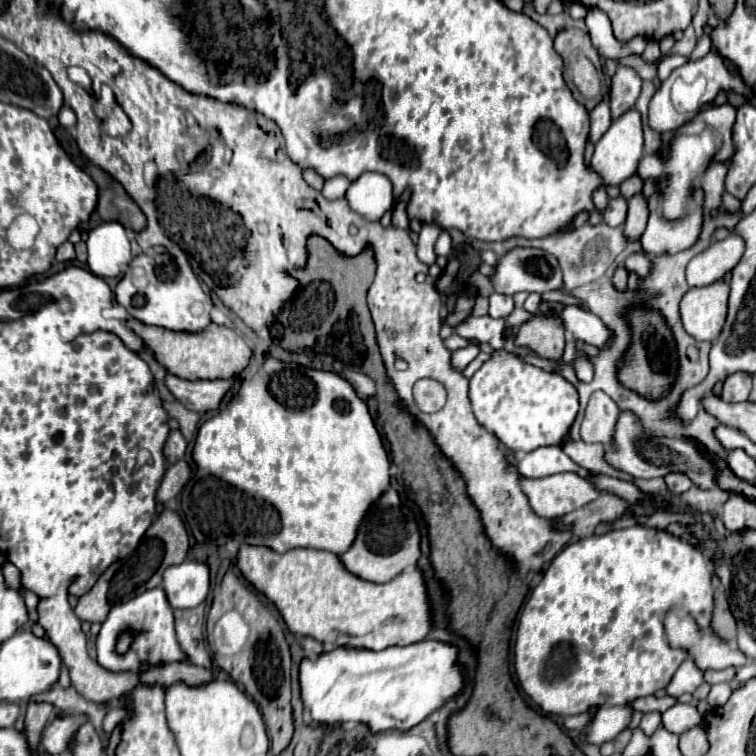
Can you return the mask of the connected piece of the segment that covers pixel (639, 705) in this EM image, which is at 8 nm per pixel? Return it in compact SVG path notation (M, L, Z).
M649 695L649 697L639 697L639 699L631 701L629 707L633 711L643 711L643 713L645 711L659 711L659 713L663 713L669 707L673 707L675 703L677 703L677 699L669 697L669 695L665 695L665 697L653 697L653 695Z

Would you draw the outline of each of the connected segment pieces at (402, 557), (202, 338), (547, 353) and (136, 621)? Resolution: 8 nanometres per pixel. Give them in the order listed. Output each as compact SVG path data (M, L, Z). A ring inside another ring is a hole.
M387 489L371 505L371 511L367 511L363 523L359 525L359 535L355 537L355 543L343 555L339 555L339 561L343 563L343 567L347 567L347 571L359 575L361 579L387 583L405 567L415 565L419 557L419 525L411 513L403 511L399 493L395 489Z
M127 319L125 325L143 339L145 347L153 353L159 365L163 365L169 373L181 377L181 379L231 379L239 375L251 357L251 349L247 347L245 339L239 337L233 329L221 327L217 323L207 325L199 333L187 333L187 331L169 331L163 327L151 327L137 319Z
M537 313L525 321L515 337L515 345L527 345L547 359L561 359L565 349L565 327L555 315Z
M163 587L149 589L149 591L133 597L127 603L115 605L107 613L107 619L103 621L103 627L97 635L97 655L99 655L97 657L99 665L109 669L109 671L137 671L141 667L141 663L145 663L145 661L149 661L151 665L171 663L171 661L185 661L187 663L187 655L183 653L183 649L179 647L179 643L175 639L173 609L167 603ZM125 629L133 629L139 635L125 655L117 655L115 653L115 641L117 641L117 635Z

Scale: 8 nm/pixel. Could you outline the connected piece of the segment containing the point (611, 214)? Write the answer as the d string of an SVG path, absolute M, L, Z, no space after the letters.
M621 195L615 199L609 199L605 213L603 213L603 221L611 227L617 227L625 223L625 217L627 217L627 201Z

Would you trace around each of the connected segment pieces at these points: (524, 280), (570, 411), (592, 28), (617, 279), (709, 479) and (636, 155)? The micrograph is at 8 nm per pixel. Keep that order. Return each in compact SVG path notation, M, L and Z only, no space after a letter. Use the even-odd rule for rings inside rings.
M513 247L505 255L499 257L493 275L489 277L495 291L503 295L515 295L519 291L535 291L535 293L545 293L551 289L563 289L561 281L561 269L557 259L543 251L543 249L533 249L533 247Z
M505 347L491 351L489 359L469 379L471 411L479 425L491 431L511 453L529 453L543 445L561 445L577 411L579 395L563 375L539 369Z
M589 9L587 17L585 17L593 47L605 57L605 59L623 59L627 55L641 55L645 51L647 39L643 37L635 37L627 43L619 43L611 31L611 21L607 19L607 15L599 9Z
M617 265L615 273L613 273L613 285L619 291L625 291L625 287L627 287L627 269L625 269L625 265Z
M631 411L619 413L613 441L605 449L605 459L607 459L607 463L611 463L611 467L615 467L617 471L629 473L631 477L655 479L655 477L665 477L667 473L673 473L673 471L681 471L701 489L713 489L715 487L713 463L709 463L689 441L647 435L639 417L631 415Z
M637 109L623 113L619 119L611 121L611 127L603 133L603 137L595 143L595 153L591 157L591 167L603 177L605 185L619 185L627 177L631 177L637 169L639 159L643 157L643 129L641 115Z

